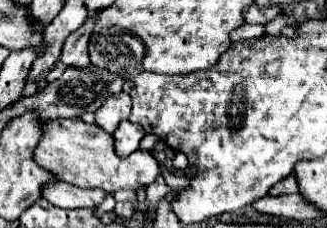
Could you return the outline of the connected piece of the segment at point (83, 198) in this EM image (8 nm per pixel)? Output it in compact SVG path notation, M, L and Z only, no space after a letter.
M63 181L51 183L43 187L43 197L63 209L79 209L79 207L97 207L105 201L107 193L103 189L79 189L75 185L67 185Z

